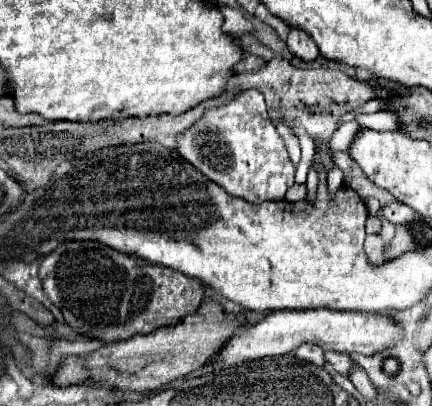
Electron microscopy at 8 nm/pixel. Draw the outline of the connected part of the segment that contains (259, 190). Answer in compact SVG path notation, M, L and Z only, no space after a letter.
M256 89L242 91L232 103L206 111L196 125L178 137L178 151L210 181L248 203L284 199L286 189L295 183L294 163L266 113L262 93Z

